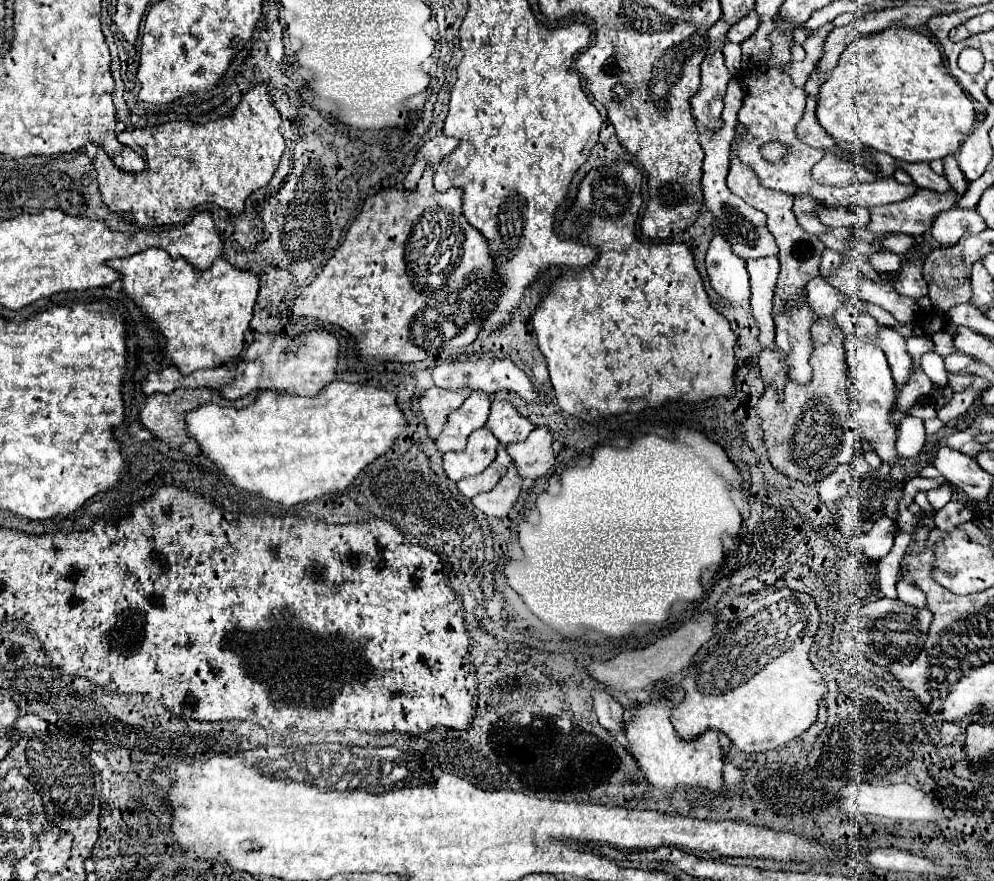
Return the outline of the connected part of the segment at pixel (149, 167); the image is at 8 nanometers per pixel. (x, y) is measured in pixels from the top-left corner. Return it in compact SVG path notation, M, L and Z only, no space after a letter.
M256 85L226 119L206 125L172 121L122 131L118 141L134 149L146 161L146 169L142 173L124 173L116 169L104 149L98 147L94 167L102 203L112 213L120 213L142 227L178 225L202 203L212 203L230 215L240 215L248 195L266 187L280 163L284 151L280 123L280 113L272 105L268 87Z

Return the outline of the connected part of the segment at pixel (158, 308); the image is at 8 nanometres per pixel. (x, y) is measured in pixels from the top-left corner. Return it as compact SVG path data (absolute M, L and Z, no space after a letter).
M146 249L128 259L112 259L108 261L108 267L120 273L122 293L138 305L142 315L152 323L152 329L160 337L164 337L162 355L168 357L172 365L180 369L180 373L188 375L198 369L220 367L224 361L234 359L242 353L244 331L248 329L248 323L252 319L254 303L260 289L260 281L254 277L254 273L240 271L224 259L214 261L206 271L198 271L184 259L172 259L164 249Z

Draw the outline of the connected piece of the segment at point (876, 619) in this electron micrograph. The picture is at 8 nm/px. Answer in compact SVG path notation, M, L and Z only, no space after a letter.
M878 599L860 607L860 633L868 637L866 651L860 649L868 659L876 665L890 665L890 663L910 663L924 647L928 627L932 623L932 613L928 609L916 609L912 605L902 603L900 599Z

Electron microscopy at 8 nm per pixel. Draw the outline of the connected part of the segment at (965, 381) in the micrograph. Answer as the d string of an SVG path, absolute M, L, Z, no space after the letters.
M950 373L948 375L948 385L954 391L964 391L972 383L972 379L974 379L974 375L954 375L954 373Z

